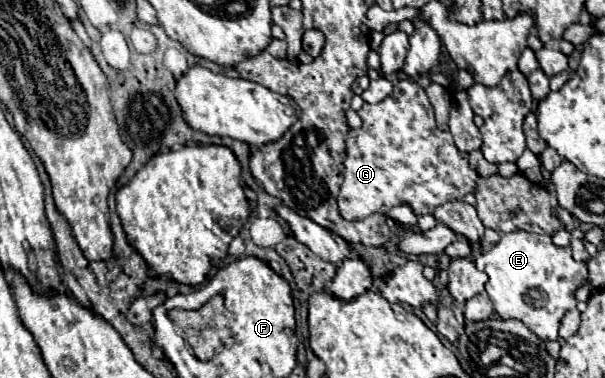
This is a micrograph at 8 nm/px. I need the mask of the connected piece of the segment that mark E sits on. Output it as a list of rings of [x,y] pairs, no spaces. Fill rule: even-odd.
[[[524,230],[518,232],[510,232],[510,234],[502,234],[500,242],[496,242],[488,252],[482,252],[476,256],[474,260],[476,268],[488,274],[488,282],[486,282],[486,292],[496,308],[496,312],[504,318],[516,318],[522,320],[538,338],[542,340],[558,340],[558,328],[560,328],[560,320],[564,318],[564,314],[568,310],[572,310],[576,306],[576,298],[574,298],[574,290],[584,284],[584,280],[588,278],[588,268],[586,262],[576,262],[572,258],[572,250],[570,248],[560,248],[552,242],[552,238],[548,234],[530,234]]]

